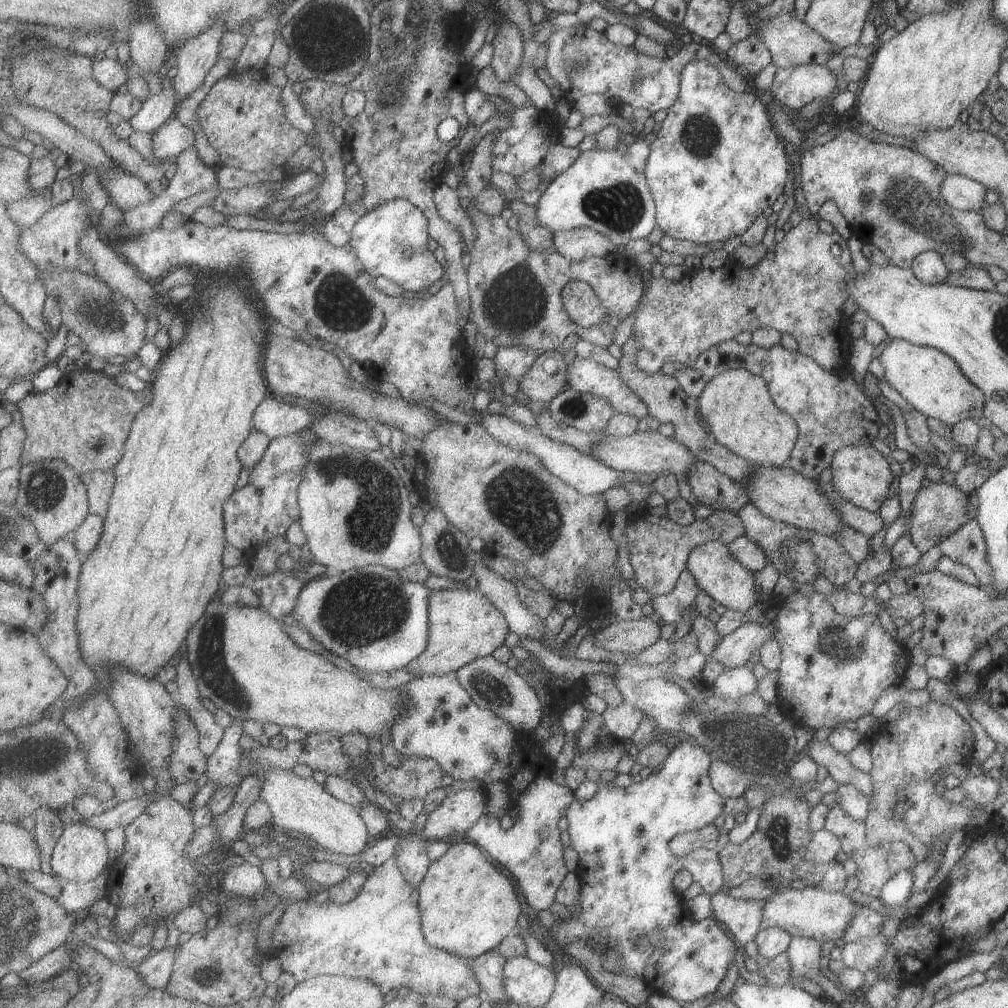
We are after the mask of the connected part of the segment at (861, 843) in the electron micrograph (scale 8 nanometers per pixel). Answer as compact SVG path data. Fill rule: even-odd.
M840 804L834 805L828 812L826 830L838 836L841 842L841 850L847 854L847 858L853 860L858 866L857 878L859 887L857 894L867 898L869 896L879 898L880 891L884 888L887 880L893 877L903 868L912 868L916 866L916 856L907 844L902 841L892 841L882 846L870 846L866 842L866 829L862 820L854 820L844 807Z

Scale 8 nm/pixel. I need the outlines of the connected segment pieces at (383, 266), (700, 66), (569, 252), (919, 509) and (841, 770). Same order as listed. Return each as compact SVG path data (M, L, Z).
M404 199L392 200L372 210L356 224L351 244L358 250L366 270L375 278L387 277L406 291L427 292L447 272L441 251L430 248L430 228L429 216L417 204Z
M690 60L680 76L680 92L676 102L667 108L667 116L661 123L660 131L657 138L652 142L648 160L646 160L645 175L648 180L648 188L652 194L657 213L656 224L663 230L665 235L671 236L675 239L682 239L690 241L691 243L706 245L713 242L724 242L728 238L740 236L743 232L748 230L748 227L758 218L758 215L765 212L768 206L772 207L774 201L782 192L784 192L784 184L788 178L788 162L784 147L778 132L774 130L771 122L768 120L769 112L766 105L764 105L759 98L759 93L749 89L748 92L738 94L731 88L726 86L726 82L722 80L720 72L716 66L712 66L706 60Z
M575 228L574 230L555 232L556 248L572 260L582 262L586 258L608 257L618 253L618 245L615 245L609 237L591 228Z
M940 481L939 483L931 482L924 486L917 493L913 501L914 516L912 516L911 541L916 548L925 553L933 544L940 541L940 528L950 528L950 532L960 530L970 522L968 512L968 495L962 492L955 485L949 485Z
M812 738L805 747L810 759L814 760L817 766L823 766L837 783L854 784L858 790L862 791L870 799L872 798L872 776L858 768L850 762L848 755L838 752L832 748L828 739L818 740Z

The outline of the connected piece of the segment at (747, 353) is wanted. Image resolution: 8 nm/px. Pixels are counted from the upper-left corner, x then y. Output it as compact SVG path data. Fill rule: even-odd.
M735 338L722 341L672 376L688 396L699 397L716 375L730 369L749 369L761 376L767 382L774 404L794 418L799 435L787 465L806 478L818 480L822 470L831 466L833 456L840 448L870 446L878 436L882 422L876 407L862 394L853 374L826 370L809 356L790 351L780 343L772 348L760 348L754 343L741 344Z

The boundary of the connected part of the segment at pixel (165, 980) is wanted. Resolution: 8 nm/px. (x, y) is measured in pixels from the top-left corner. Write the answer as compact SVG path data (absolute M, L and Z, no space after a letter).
M178 949L150 951L146 959L135 965L144 982L154 990L166 990L172 983L176 971Z

